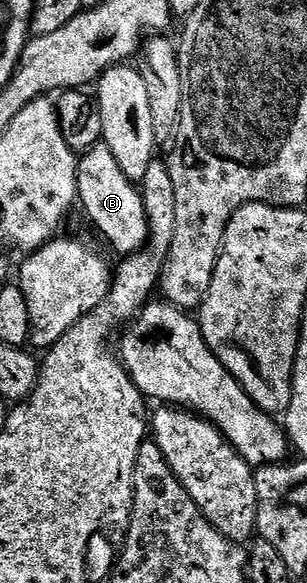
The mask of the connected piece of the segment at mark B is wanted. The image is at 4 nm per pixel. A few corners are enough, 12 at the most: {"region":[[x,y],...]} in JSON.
{"region":[[98,144],[77,160],[78,205],[119,255],[143,250],[141,190]]}

